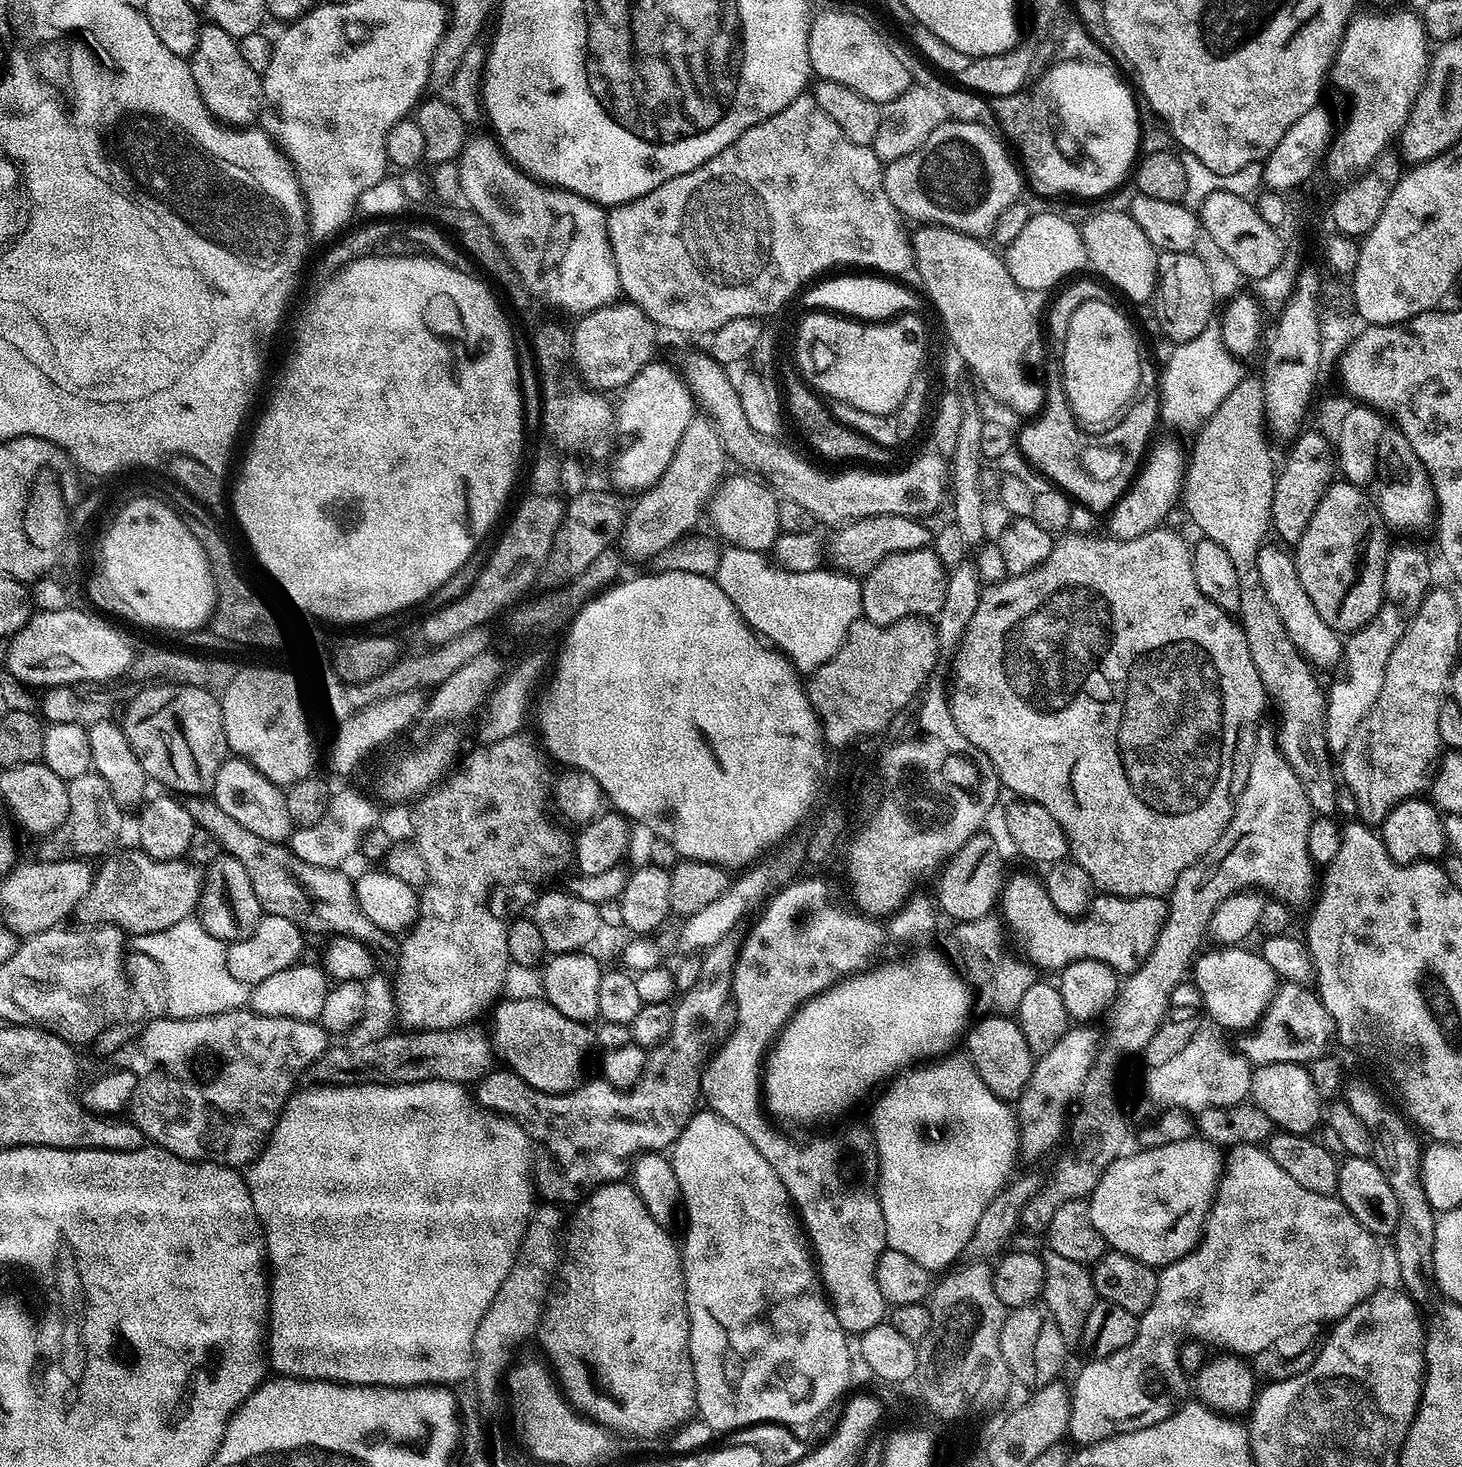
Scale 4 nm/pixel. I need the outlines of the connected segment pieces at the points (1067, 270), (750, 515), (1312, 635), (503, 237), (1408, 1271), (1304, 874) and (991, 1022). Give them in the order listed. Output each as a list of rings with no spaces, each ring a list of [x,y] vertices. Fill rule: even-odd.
[[[1037,211],[1033,214],[1030,222],[1026,222],[1026,227],[1019,232],[1018,238],[1006,245],[1002,259],[1008,268],[1010,278],[1014,278],[1017,286],[1025,292],[1039,294],[1044,292],[1043,288],[1055,289],[1063,276],[1068,276],[1088,264],[1081,229],[1059,211]]]
[[[748,474],[724,478],[712,494],[707,505],[707,515],[712,515],[712,524],[720,531],[719,539],[734,548],[745,548],[767,553],[777,536],[781,535],[778,510],[781,501],[769,485]]]
[[[1261,547],[1258,554],[1258,578],[1262,578],[1262,586],[1266,589],[1266,598],[1278,610],[1278,618],[1282,618],[1282,626],[1286,626],[1286,634],[1290,634],[1290,642],[1313,669],[1332,668],[1344,659],[1344,640],[1341,633],[1335,632],[1326,622],[1322,622],[1322,614],[1318,614],[1314,602],[1310,602],[1310,594],[1302,590],[1302,582],[1298,578],[1296,561],[1280,548]]]
[[[491,135],[476,136],[467,141],[464,147],[458,153],[458,165],[460,164],[460,192],[465,196],[467,207],[471,208],[477,216],[483,218],[488,224],[488,229],[492,231],[496,241],[504,247],[504,252],[508,259],[512,261],[512,265],[516,267],[516,273],[522,278],[522,282],[527,286],[529,293],[533,297],[536,296],[540,300],[545,300],[548,304],[553,304],[556,308],[565,308],[568,312],[577,312],[583,314],[585,312],[593,312],[596,308],[604,308],[607,304],[615,304],[621,299],[620,278],[618,276],[618,266],[616,259],[612,253],[612,243],[608,237],[608,217],[605,209],[601,205],[588,200],[585,196],[579,196],[576,192],[571,192],[564,187],[545,186],[540,180],[533,178],[524,171],[523,168],[517,167],[516,164],[509,159],[507,152]]]
[[[1354,1080],[1344,1088],[1344,1102],[1351,1107],[1354,1113],[1364,1124],[1376,1133],[1374,1159],[1383,1172],[1386,1182],[1398,1201],[1398,1226],[1392,1235],[1395,1258],[1399,1266],[1398,1272],[1402,1280],[1401,1285],[1406,1293],[1416,1303],[1422,1304],[1432,1291],[1430,1280],[1433,1254],[1434,1230],[1436,1229],[1437,1215],[1426,1198],[1425,1188],[1421,1182],[1422,1144],[1414,1136],[1415,1131],[1409,1126],[1407,1119],[1400,1113],[1390,1110],[1385,1100],[1377,1090],[1364,1080]]]
[[[1257,731],[1254,754],[1250,758],[1250,774],[1246,778],[1246,786],[1242,794],[1236,799],[1236,808],[1232,812],[1226,830],[1218,838],[1218,842],[1210,846],[1208,853],[1196,863],[1191,864],[1178,878],[1178,882],[1172,887],[1167,897],[1168,917],[1158,934],[1158,942],[1154,942],[1154,950],[1150,950],[1146,962],[1142,962],[1138,970],[1127,973],[1119,985],[1116,999],[1113,1000],[1110,1009],[1112,1021],[1108,1024],[1108,1037],[1105,1040],[1103,1037],[1102,1047],[1097,1051],[1096,1058],[1086,1074],[1086,1082],[1082,1086],[1078,1103],[1071,1113],[1070,1123],[1066,1128],[1066,1144],[1068,1140],[1068,1148],[1072,1152],[1057,1158],[1056,1165],[1052,1168],[1052,1177],[1041,1183],[1040,1188],[1020,1211],[1019,1223],[1023,1226],[1025,1224],[1032,1232],[1043,1233],[1050,1226],[1050,1218],[1054,1218],[1058,1206],[1066,1206],[1066,1202],[1071,1200],[1091,1197],[1102,1174],[1115,1162],[1117,1156],[1125,1151],[1124,1143],[1128,1140],[1128,1120],[1120,1109],[1119,1098],[1116,1097],[1116,1071],[1120,1068],[1120,1059],[1123,1056],[1132,1056],[1135,1052],[1136,1055],[1143,1053],[1146,1042],[1154,1038],[1154,1030],[1158,1030],[1168,1009],[1170,994],[1185,979],[1184,971],[1187,968],[1189,971],[1190,965],[1201,951],[1200,943],[1203,942],[1204,936],[1206,940],[1209,935],[1208,923],[1214,910],[1218,910],[1218,906],[1226,902],[1226,898],[1230,898],[1235,892],[1245,890],[1259,890],[1273,900],[1284,901],[1293,910],[1299,910],[1303,904],[1311,905],[1317,895],[1318,868],[1312,863],[1310,850],[1306,846],[1306,834],[1310,834],[1314,813],[1298,774],[1290,770],[1286,758],[1280,753],[1275,735],[1271,731],[1264,731]]]
[[[991,1014],[985,1020],[975,1024],[967,1031],[967,1059],[976,1068],[976,1073],[986,1082],[990,1094],[994,1094],[1005,1102],[1019,1101],[1020,1095],[1030,1082],[1034,1054],[1030,1046],[1026,1046],[1026,1038],[1022,1034],[1019,1023],[1008,1014]]]

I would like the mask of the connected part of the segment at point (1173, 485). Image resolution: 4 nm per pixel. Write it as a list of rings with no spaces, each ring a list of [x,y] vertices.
[[[1164,440],[1153,443],[1150,451],[1147,453],[1146,459],[1141,463],[1135,480],[1132,481],[1127,492],[1112,505],[1110,515],[1107,517],[1108,524],[1112,527],[1111,535],[1118,540],[1133,540],[1142,534],[1146,534],[1150,530],[1161,527],[1165,523],[1164,520],[1172,512],[1172,507],[1177,507],[1178,501],[1182,496],[1184,487],[1184,474],[1186,471],[1186,452],[1179,448],[1172,440]]]

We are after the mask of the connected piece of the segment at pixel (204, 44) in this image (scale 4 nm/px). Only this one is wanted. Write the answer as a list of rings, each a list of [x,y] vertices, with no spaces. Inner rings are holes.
[[[208,22],[200,29],[198,46],[190,57],[196,89],[202,102],[217,121],[228,126],[252,126],[257,123],[264,104],[261,73],[250,70],[242,54],[238,54],[237,39]]]

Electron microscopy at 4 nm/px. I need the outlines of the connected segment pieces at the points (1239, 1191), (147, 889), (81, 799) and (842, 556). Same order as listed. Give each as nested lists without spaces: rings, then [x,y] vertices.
[[[1238,1144],[1227,1153],[1226,1163],[1222,1168],[1220,1185],[1216,1188],[1216,1198],[1212,1202],[1212,1209],[1208,1211],[1208,1223],[1204,1226],[1204,1234],[1199,1244],[1192,1251],[1187,1252],[1181,1260],[1175,1260],[1173,1264],[1165,1264],[1159,1269],[1158,1290],[1150,1310],[1146,1310],[1144,1315],[1139,1317],[1140,1325],[1138,1334],[1134,1342],[1130,1342],[1128,1348],[1118,1350],[1101,1360],[1089,1359],[1088,1365],[1076,1376],[1076,1385],[1071,1385],[1072,1409],[1070,1410],[1070,1422],[1068,1431],[1071,1439],[1077,1440],[1077,1445],[1087,1446],[1096,1444],[1099,1440],[1104,1440],[1108,1436],[1114,1436],[1117,1432],[1133,1432],[1142,1430],[1146,1426],[1154,1426],[1162,1422],[1166,1417],[1171,1416],[1174,1411],[1172,1400],[1183,1401],[1184,1383],[1186,1377],[1180,1368],[1180,1346],[1189,1338],[1200,1341],[1205,1346],[1211,1346],[1216,1350],[1223,1350],[1228,1354],[1235,1354],[1241,1358],[1250,1358],[1256,1352],[1261,1352],[1267,1348],[1276,1346],[1279,1340],[1284,1340],[1287,1336],[1292,1336],[1295,1332],[1300,1332],[1303,1328],[1308,1328],[1311,1324],[1331,1325],[1333,1322],[1342,1319],[1354,1306],[1358,1306],[1370,1294],[1374,1294],[1377,1288],[1381,1287],[1380,1280],[1380,1248],[1377,1237],[1367,1232],[1364,1227],[1350,1214],[1350,1210],[1336,1196],[1323,1196],[1314,1194],[1314,1190],[1302,1190],[1274,1158],[1268,1156],[1263,1147],[1255,1144]]]
[[[139,850],[120,851],[105,855],[104,865],[95,869],[90,890],[74,913],[81,925],[112,924],[121,932],[137,937],[166,930],[197,911],[202,883],[202,872],[197,865],[184,858],[155,860]]]
[[[91,770],[86,774],[78,774],[78,778],[67,781],[67,785],[70,810],[66,814],[66,822],[62,822],[62,826],[41,839],[44,841],[40,844],[39,859],[88,860],[92,856],[103,857],[109,850],[117,847],[116,839],[120,836],[125,816],[120,803],[114,798],[114,794],[110,794],[106,778]]]
[[[864,516],[861,520],[854,520],[837,527],[832,541],[826,544],[826,556],[832,559],[831,567],[841,574],[853,578],[863,578],[868,575],[882,558],[892,552],[918,550],[931,545],[934,536],[923,528],[919,519],[910,516]]]

